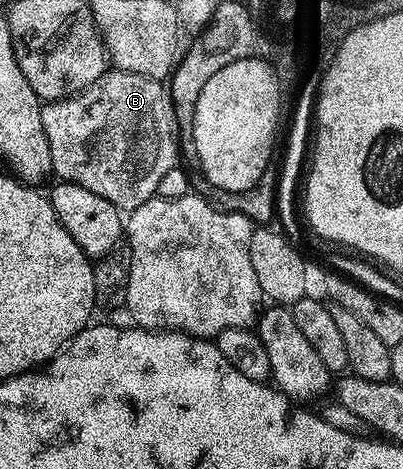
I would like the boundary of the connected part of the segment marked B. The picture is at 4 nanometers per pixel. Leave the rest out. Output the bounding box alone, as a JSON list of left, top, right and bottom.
[42,70,179,210]

